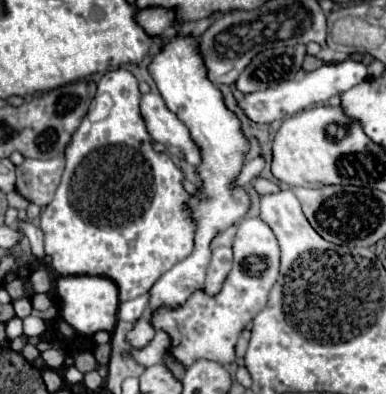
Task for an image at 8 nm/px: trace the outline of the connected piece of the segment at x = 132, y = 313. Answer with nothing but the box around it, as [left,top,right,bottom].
[119,295,149,321]

